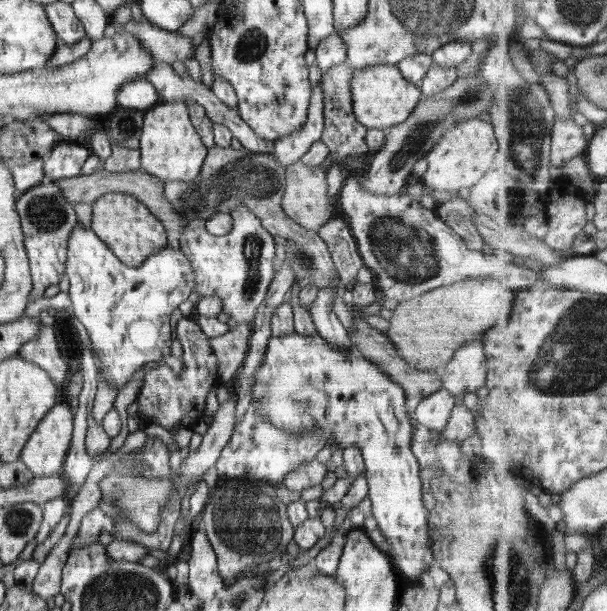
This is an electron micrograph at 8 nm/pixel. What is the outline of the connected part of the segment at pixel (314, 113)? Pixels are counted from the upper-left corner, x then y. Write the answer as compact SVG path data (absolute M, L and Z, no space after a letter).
M319 80L317 86L313 88L309 109L306 112L307 119L305 119L303 127L299 131L291 133L291 135L275 139L272 154L275 156L275 160L285 169L287 166L291 166L293 162L301 160L302 156L311 148L311 145L321 140L325 128L321 83L323 83L323 80Z

